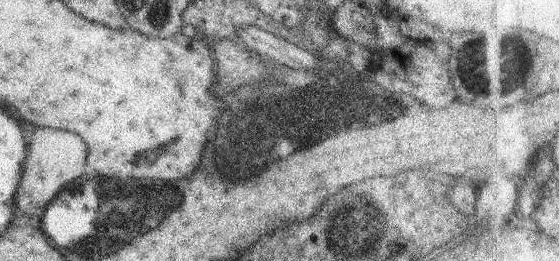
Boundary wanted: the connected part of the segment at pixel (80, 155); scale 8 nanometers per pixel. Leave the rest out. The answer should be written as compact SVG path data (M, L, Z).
M34 129L30 133L30 145L28 145L28 159L24 161L20 185L16 191L16 209L21 216L42 215L46 210L46 205L56 198L62 191L64 185L76 181L84 173L86 165L86 143L82 137L70 133L70 131L60 131L60 129Z

